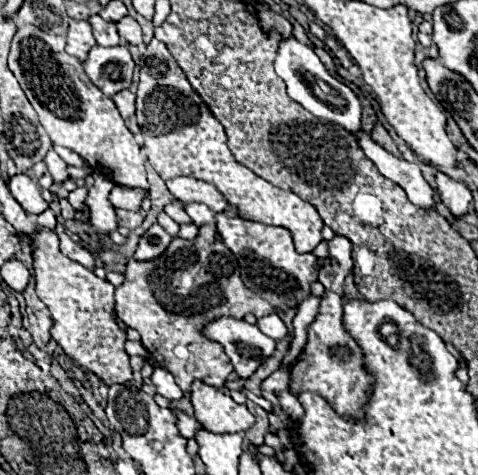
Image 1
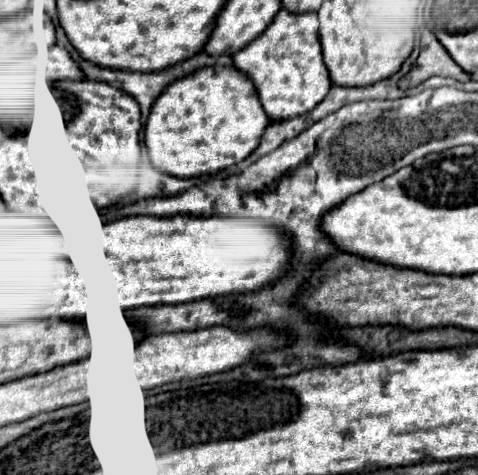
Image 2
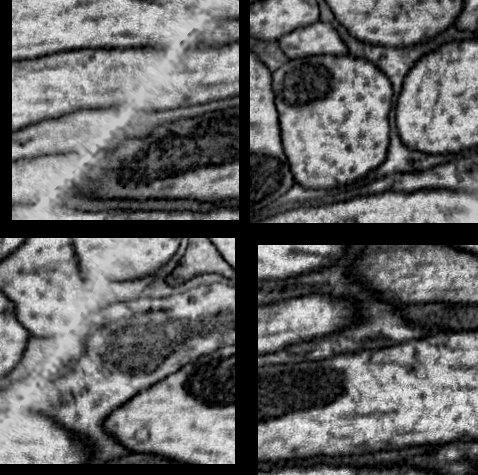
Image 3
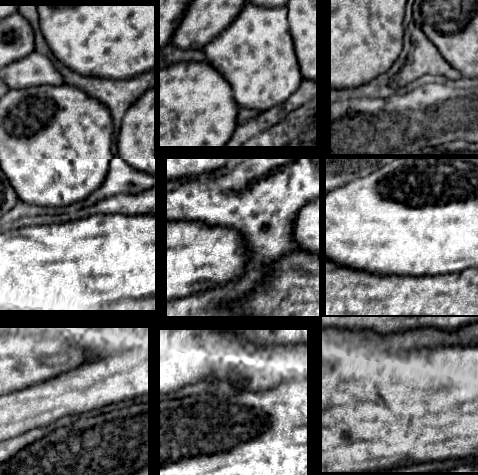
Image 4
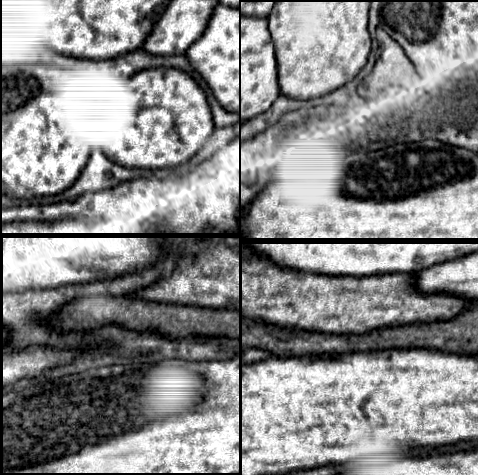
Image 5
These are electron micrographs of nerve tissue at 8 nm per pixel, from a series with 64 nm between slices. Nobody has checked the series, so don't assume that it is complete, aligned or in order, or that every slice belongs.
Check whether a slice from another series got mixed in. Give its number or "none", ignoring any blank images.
1

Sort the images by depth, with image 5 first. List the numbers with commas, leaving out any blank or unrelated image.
5, 4, 2, 3

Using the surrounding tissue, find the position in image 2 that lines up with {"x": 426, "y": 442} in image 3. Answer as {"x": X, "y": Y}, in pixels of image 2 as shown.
{"x": 393, "y": 462}

